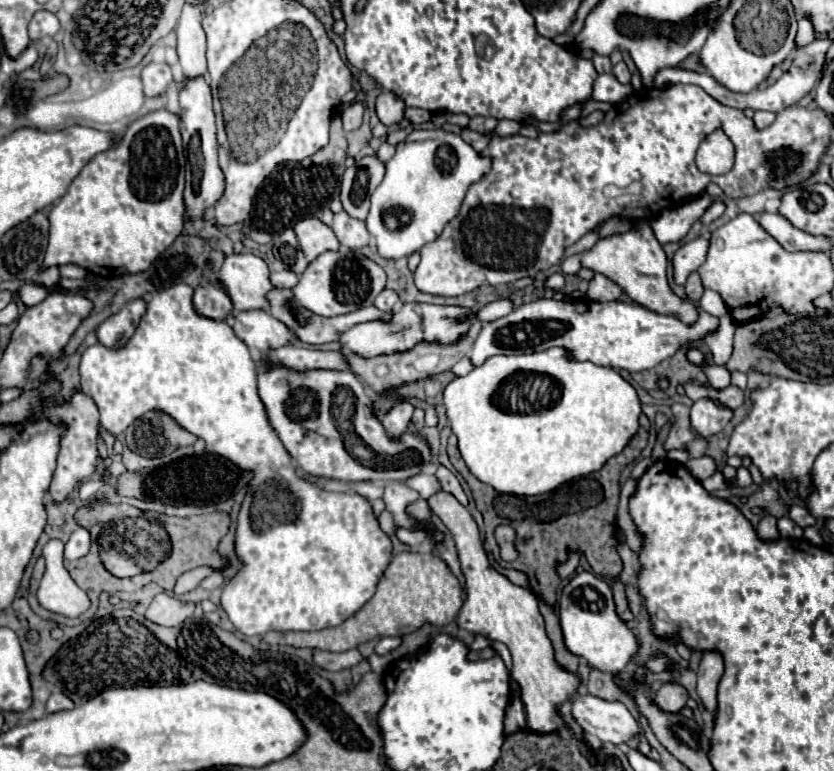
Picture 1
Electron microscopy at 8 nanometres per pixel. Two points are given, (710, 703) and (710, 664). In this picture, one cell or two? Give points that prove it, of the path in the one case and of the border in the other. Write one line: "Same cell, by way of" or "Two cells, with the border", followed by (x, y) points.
Same cell, by way of (707, 683)

